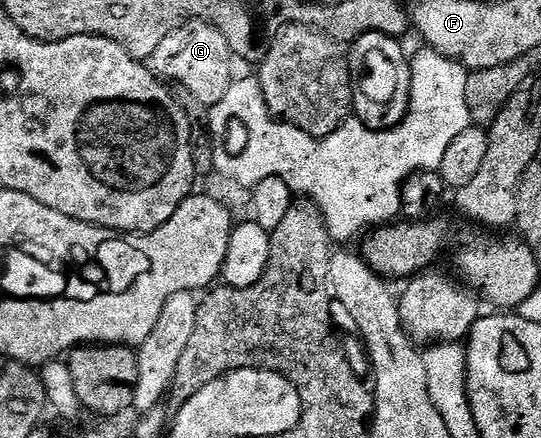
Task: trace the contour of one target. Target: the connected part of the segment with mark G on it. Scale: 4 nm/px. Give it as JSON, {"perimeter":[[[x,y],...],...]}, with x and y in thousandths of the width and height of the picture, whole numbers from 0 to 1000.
{"perimeter":[[[349,46],[309,78],[301,96],[294,96],[287,123],[275,128],[272,153],[299,185],[314,194],[329,192],[331,199],[344,201],[368,235],[392,242],[416,221],[434,180],[431,144],[431,116],[423,112],[420,87],[412,87],[403,64],[373,46]]]}

